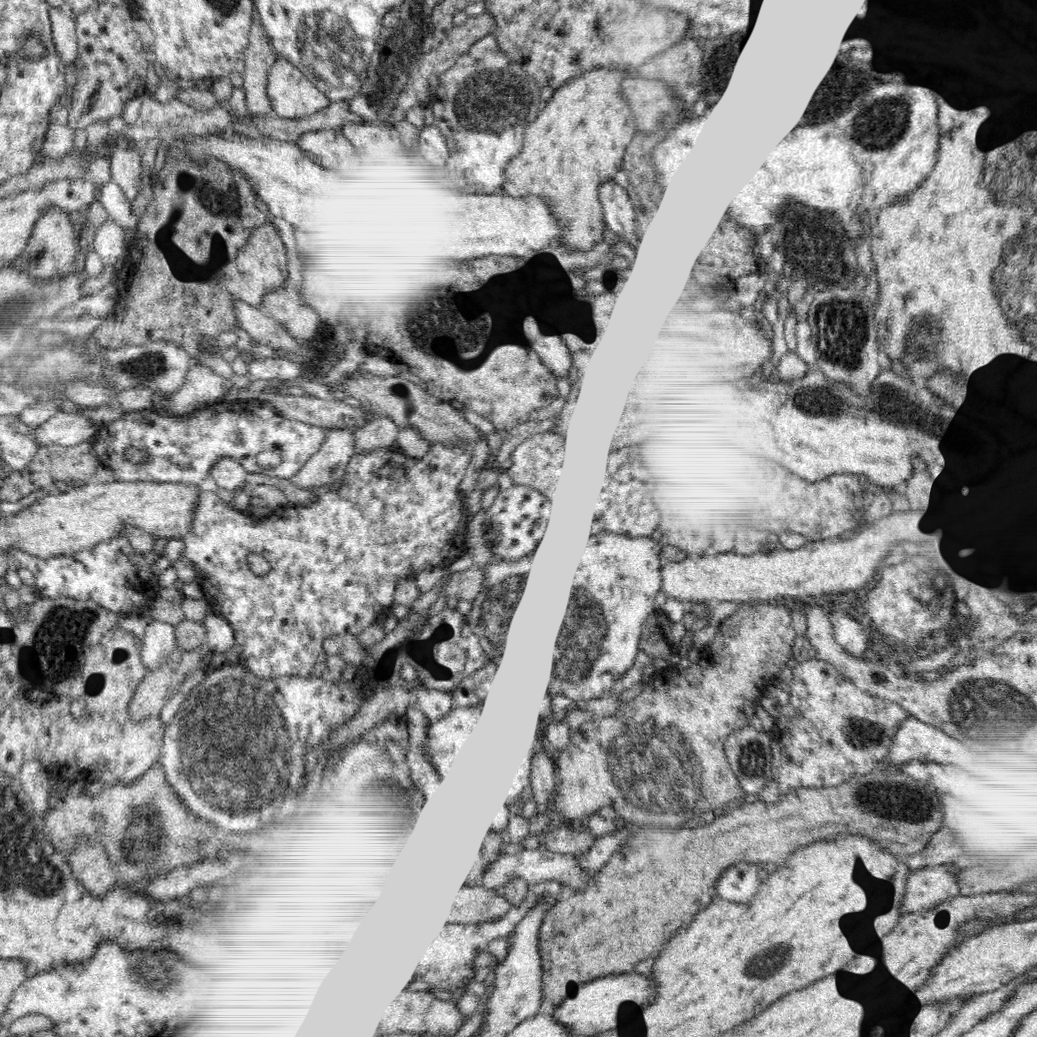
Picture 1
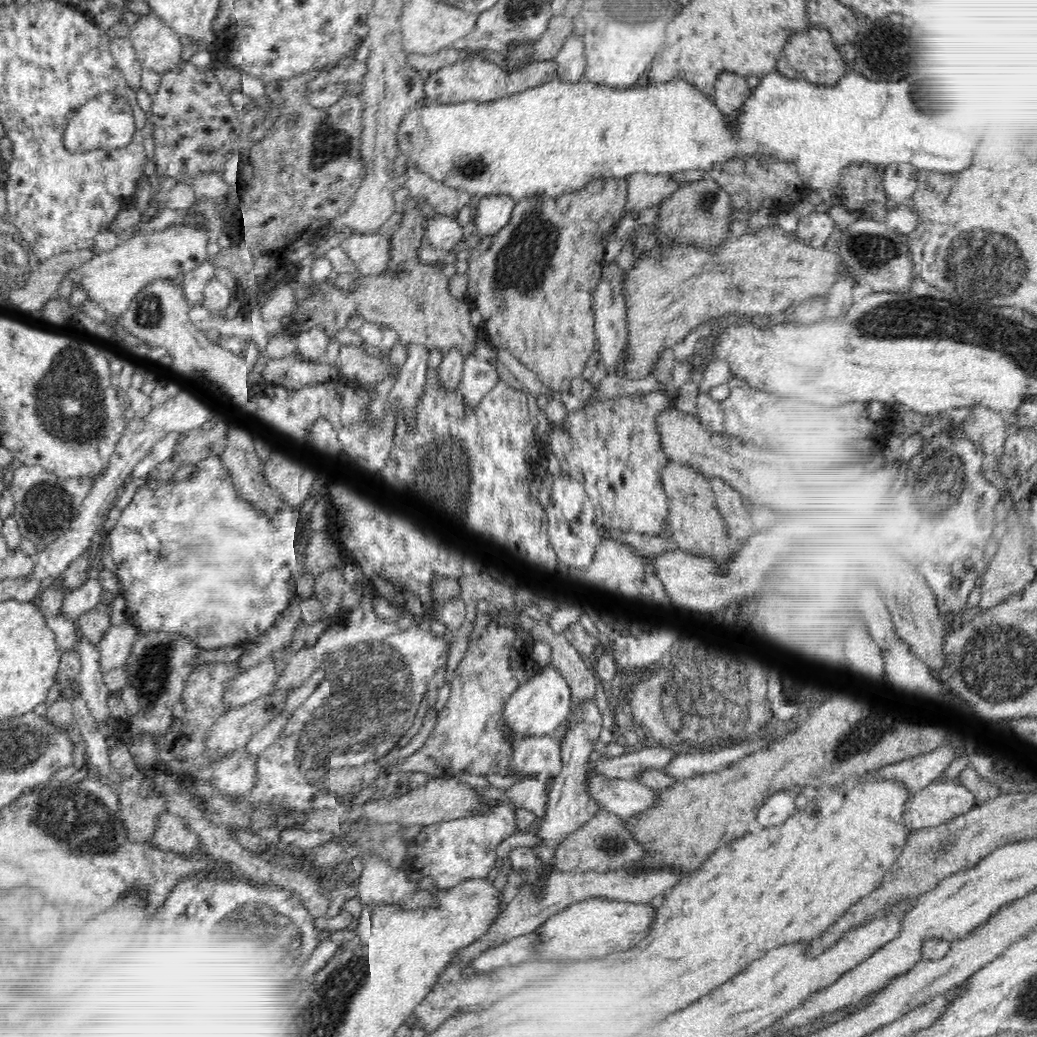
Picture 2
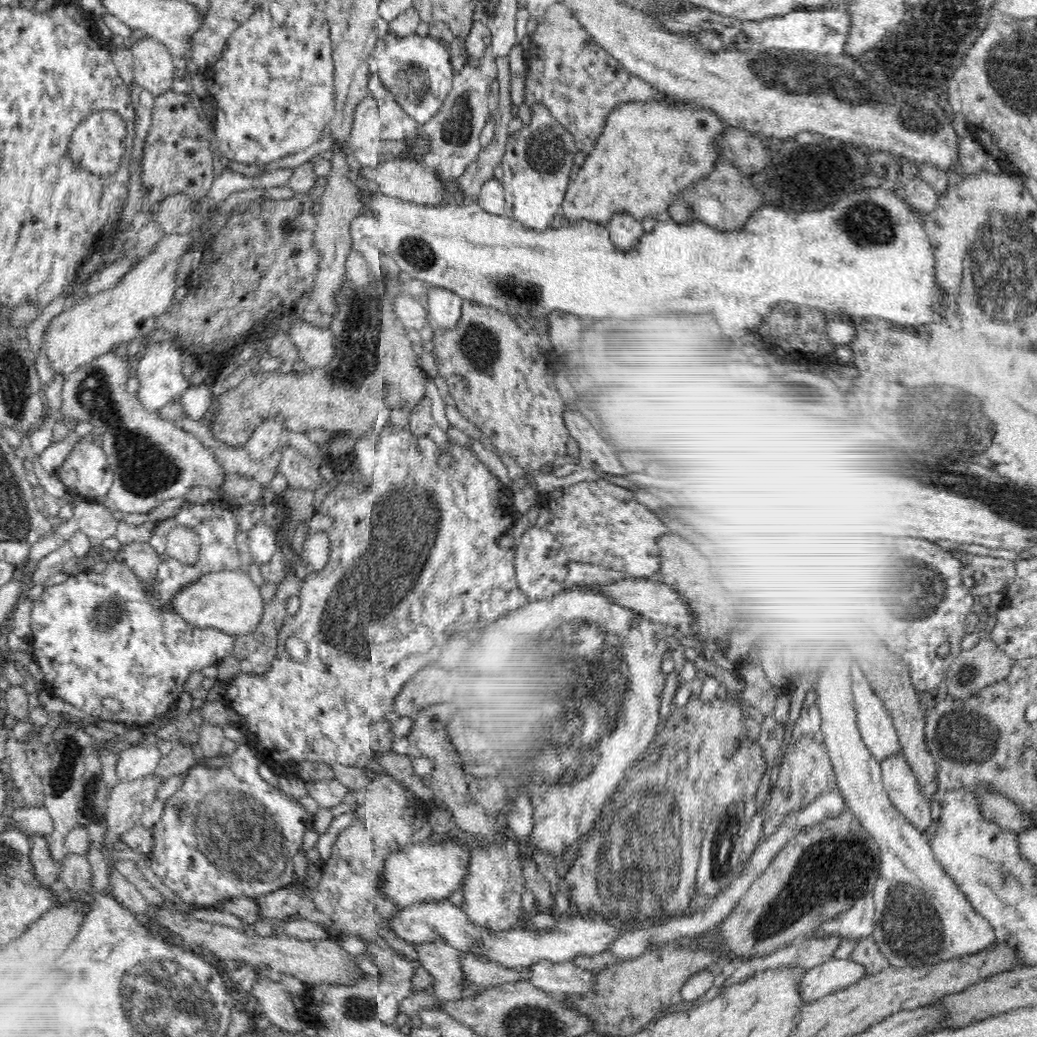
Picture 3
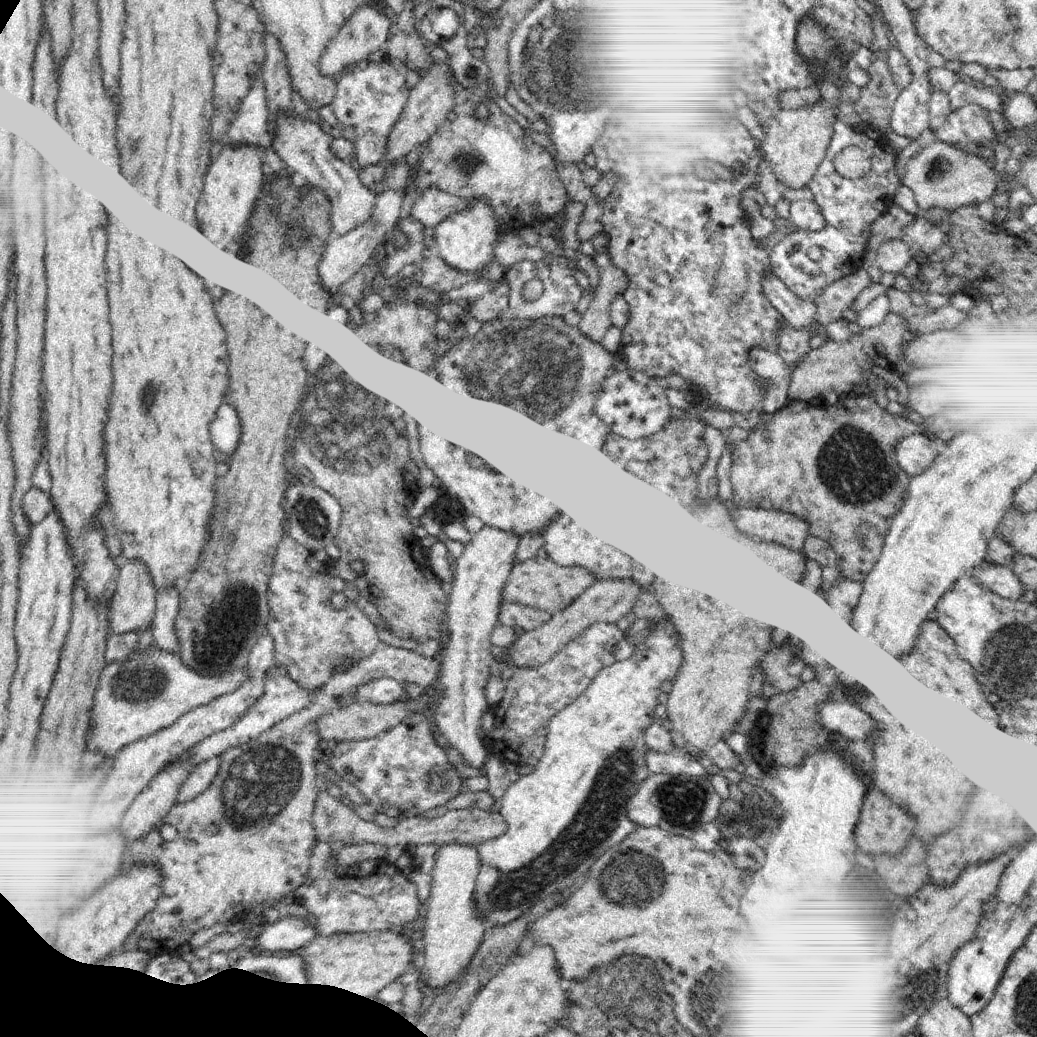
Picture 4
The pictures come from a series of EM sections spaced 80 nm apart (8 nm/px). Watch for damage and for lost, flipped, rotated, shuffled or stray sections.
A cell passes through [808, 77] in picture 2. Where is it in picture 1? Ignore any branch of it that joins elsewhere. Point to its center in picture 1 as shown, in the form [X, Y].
[653, 101]

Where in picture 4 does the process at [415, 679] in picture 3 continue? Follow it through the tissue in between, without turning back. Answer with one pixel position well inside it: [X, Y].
[595, 322]

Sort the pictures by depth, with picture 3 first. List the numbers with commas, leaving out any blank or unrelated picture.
3, 2, 4, 1

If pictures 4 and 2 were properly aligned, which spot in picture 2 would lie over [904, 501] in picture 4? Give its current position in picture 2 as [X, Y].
[539, 189]

